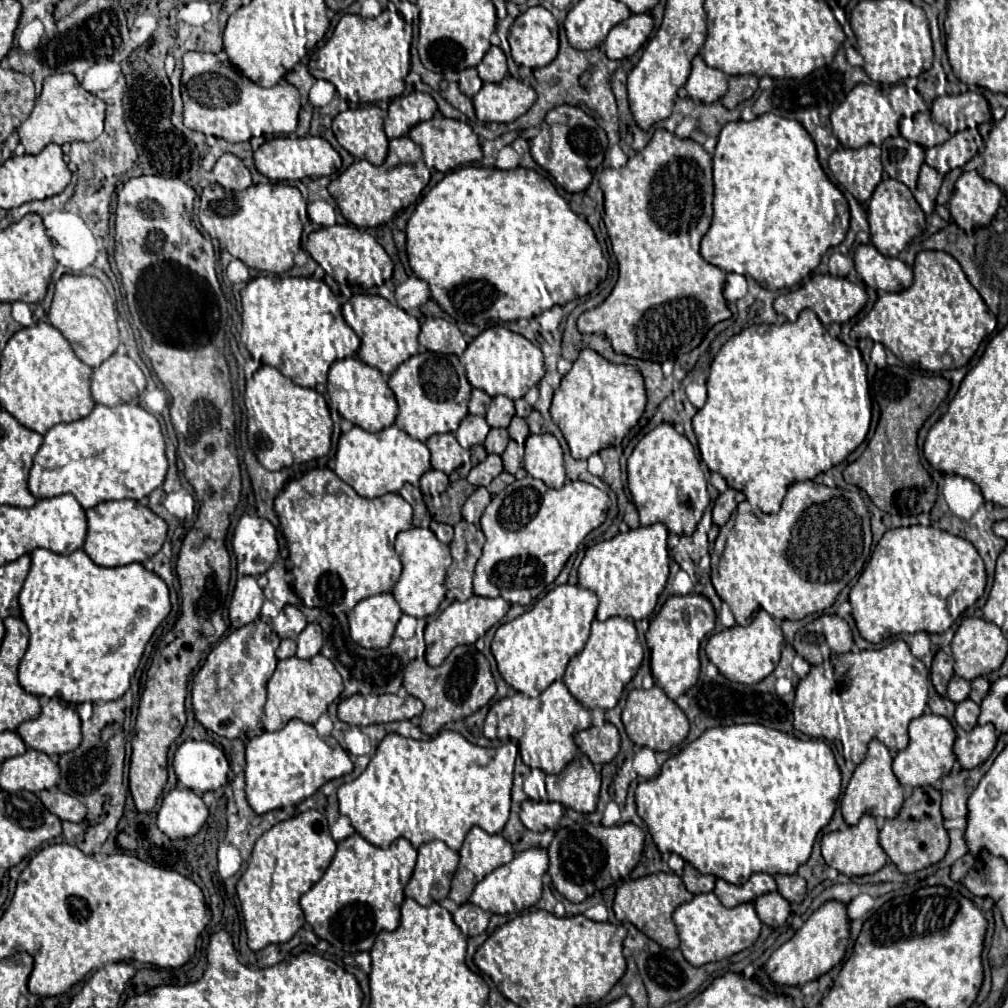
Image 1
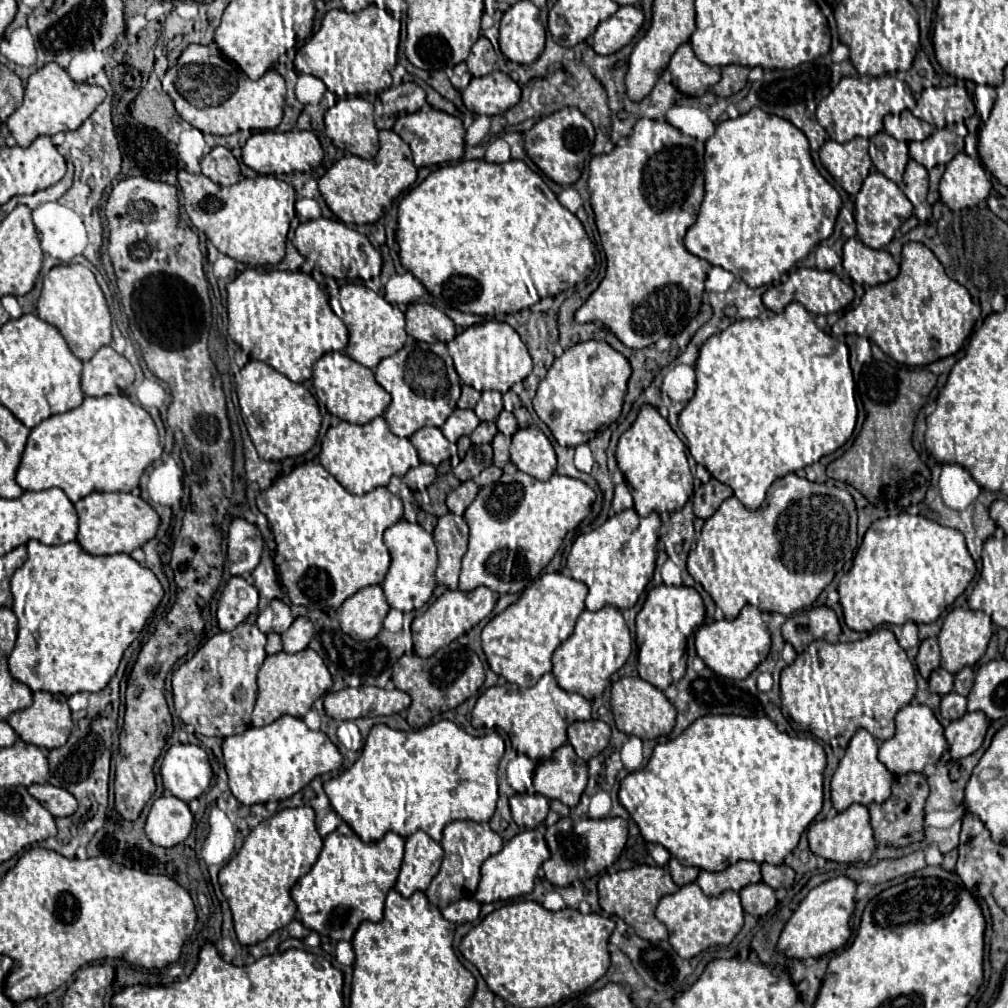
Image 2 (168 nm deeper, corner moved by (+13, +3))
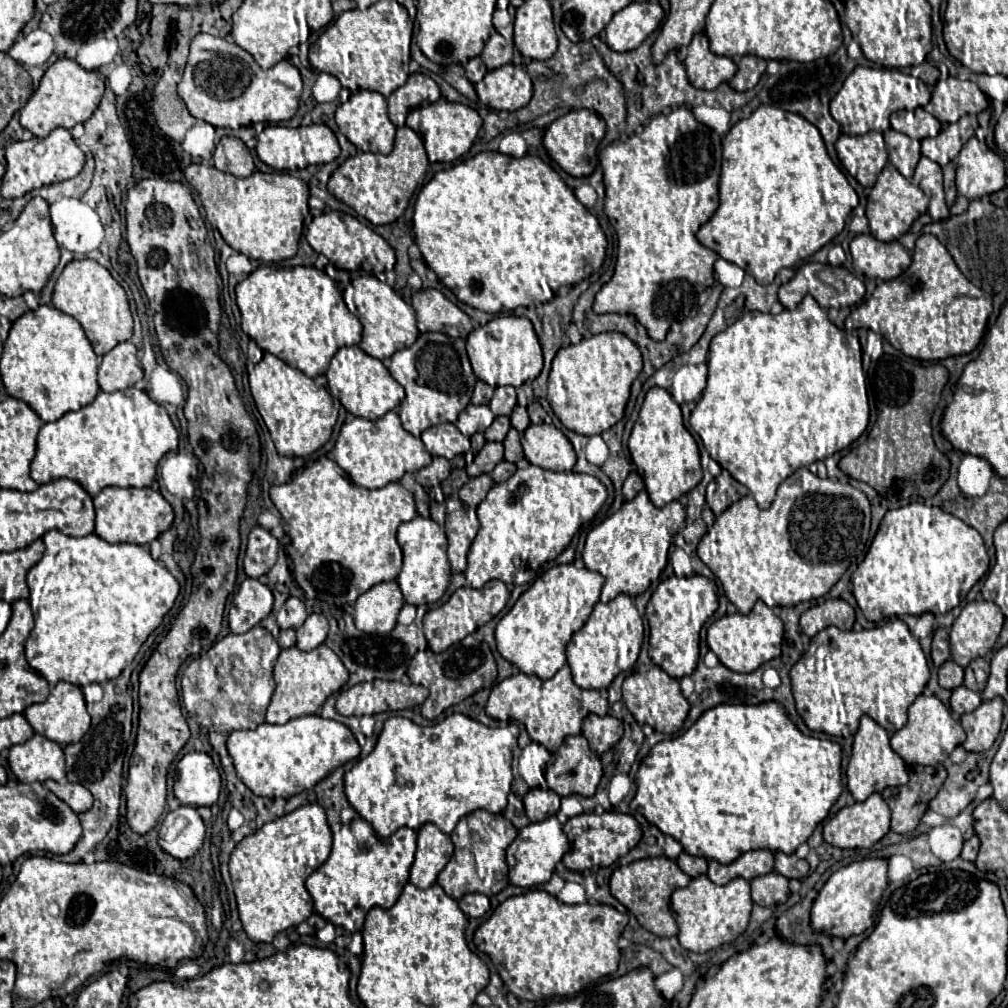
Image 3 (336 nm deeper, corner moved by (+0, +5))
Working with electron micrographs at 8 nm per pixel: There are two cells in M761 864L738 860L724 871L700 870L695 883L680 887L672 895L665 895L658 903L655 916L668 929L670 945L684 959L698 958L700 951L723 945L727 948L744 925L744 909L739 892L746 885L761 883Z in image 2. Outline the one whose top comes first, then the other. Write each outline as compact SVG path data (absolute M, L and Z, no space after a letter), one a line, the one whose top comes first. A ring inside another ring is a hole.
M738 860L724 871L710 872L700 870L695 883L710 897L722 895L724 891L740 892L746 885L761 883L761 864L754 861Z
M688 883L676 893L665 895L658 903L655 916L668 929L669 942L676 954L692 960L700 957L698 953L708 947L723 945L727 948L744 925L744 913L739 892L729 890L710 897L696 883Z

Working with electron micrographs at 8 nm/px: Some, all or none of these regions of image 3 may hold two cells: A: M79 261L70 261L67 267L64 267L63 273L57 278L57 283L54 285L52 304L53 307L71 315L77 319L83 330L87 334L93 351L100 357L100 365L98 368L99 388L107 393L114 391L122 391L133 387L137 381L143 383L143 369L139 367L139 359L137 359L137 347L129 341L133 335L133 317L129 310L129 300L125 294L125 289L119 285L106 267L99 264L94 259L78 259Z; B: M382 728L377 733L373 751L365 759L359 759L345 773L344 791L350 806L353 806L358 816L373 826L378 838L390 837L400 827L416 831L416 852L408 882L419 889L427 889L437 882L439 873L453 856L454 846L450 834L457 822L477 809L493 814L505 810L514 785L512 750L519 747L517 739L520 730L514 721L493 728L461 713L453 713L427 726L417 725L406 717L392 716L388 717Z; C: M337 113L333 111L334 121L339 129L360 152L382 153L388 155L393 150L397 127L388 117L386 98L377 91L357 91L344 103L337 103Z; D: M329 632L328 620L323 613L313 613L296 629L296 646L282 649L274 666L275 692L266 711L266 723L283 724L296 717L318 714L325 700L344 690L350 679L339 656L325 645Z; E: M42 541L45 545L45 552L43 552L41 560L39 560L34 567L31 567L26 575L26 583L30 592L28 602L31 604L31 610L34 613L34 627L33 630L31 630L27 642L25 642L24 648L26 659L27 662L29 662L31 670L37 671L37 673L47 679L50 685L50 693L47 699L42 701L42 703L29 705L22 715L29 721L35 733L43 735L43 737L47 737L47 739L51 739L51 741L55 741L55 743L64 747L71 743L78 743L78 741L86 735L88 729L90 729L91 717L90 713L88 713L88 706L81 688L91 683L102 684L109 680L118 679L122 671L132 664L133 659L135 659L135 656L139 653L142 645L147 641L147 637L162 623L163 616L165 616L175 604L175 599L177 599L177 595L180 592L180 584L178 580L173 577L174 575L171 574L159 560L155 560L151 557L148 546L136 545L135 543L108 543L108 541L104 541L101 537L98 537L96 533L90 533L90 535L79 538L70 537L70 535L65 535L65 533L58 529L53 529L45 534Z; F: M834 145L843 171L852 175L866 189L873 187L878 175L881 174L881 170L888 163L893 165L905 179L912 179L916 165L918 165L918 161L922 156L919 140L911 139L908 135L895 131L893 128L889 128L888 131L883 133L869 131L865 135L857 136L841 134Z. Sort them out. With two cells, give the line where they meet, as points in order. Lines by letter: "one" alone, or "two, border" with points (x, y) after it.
A: two, border (128, 341), (118, 342), (101, 359)
B: two, border (416, 831), (425, 822), (432, 822), (449, 834)
C: one
D: two, border (323, 644), (321, 643), (310, 650), (302, 650), (295, 646)
E: two, border (81, 687), (72, 682), (60, 680), (50, 688)
F: two, border (882, 133), (885, 148), (889, 162)

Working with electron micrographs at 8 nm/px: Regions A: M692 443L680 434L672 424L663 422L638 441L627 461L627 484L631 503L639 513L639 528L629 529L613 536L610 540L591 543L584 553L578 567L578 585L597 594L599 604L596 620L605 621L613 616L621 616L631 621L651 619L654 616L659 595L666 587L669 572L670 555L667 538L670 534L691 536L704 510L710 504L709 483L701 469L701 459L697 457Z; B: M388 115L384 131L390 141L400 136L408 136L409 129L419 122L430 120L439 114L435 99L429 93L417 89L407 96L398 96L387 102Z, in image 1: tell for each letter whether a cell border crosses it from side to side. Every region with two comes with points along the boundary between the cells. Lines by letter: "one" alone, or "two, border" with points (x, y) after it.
A: two, border (640, 525), (650, 525), (660, 521), (670, 533)
B: one

